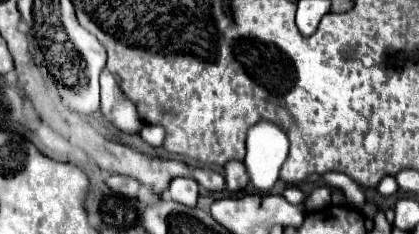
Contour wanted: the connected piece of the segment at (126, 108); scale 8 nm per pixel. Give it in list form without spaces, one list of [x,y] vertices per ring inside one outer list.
[[[102,71],[100,75],[100,91],[102,91],[102,113],[108,121],[112,121],[122,131],[140,133],[142,121],[134,109],[134,103],[122,93],[114,75],[110,71]]]

